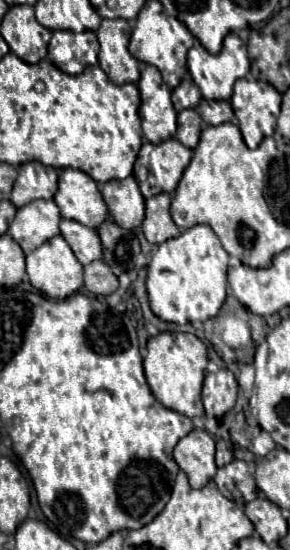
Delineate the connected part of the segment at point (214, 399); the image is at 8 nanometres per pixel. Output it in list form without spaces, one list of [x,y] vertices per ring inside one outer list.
[[[221,369],[219,373],[205,373],[203,383],[203,405],[207,415],[223,417],[233,409],[237,399],[237,381],[231,371]]]

